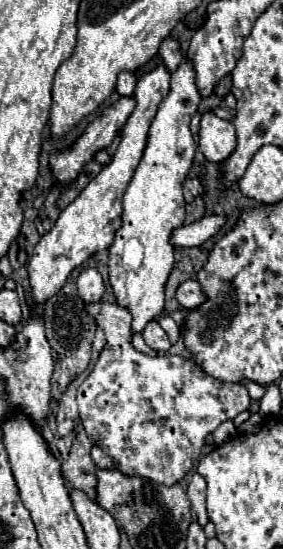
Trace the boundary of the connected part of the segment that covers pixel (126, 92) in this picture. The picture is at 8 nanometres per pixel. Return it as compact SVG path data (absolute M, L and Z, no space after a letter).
M127 70L121 72L119 78L117 78L117 92L121 96L131 96L133 90L135 90L135 82L137 82L137 78L135 78L133 72L127 72Z

